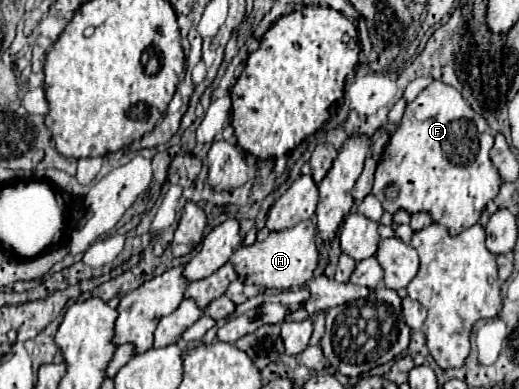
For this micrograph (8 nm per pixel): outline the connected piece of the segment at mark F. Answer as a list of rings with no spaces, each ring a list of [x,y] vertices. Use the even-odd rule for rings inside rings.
[[[434,80],[416,100],[408,102],[402,124],[390,136],[378,162],[372,194],[390,214],[396,210],[428,212],[432,222],[448,228],[450,236],[458,236],[478,222],[486,202],[500,190],[502,180],[488,156],[492,144],[494,136],[486,120],[470,108],[456,88]],[[388,184],[400,188],[396,200],[384,198],[384,186]]]

